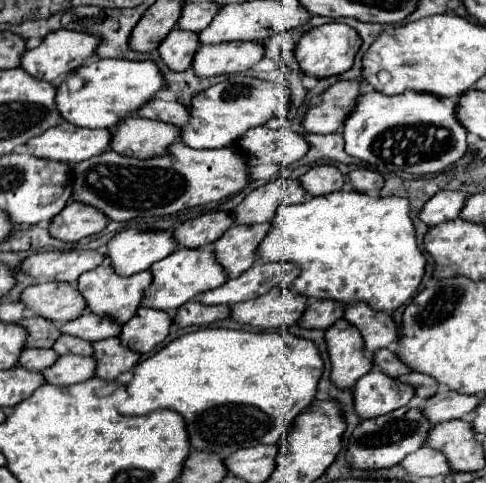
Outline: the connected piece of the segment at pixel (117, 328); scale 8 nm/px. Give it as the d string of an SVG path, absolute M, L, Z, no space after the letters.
M86 311L82 317L64 323L60 327L60 331L76 335L86 341L100 341L100 339L108 339L108 337L118 337L122 333L122 325L110 321L108 317L100 317L92 311Z

